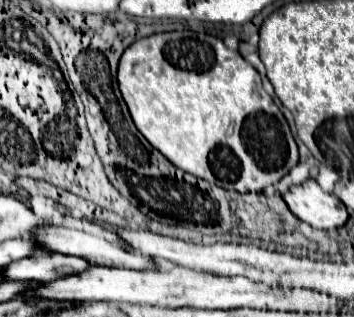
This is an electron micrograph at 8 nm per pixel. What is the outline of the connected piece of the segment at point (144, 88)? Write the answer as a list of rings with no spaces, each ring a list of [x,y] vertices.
[[[183,30],[183,32],[163,32],[163,34],[153,34],[153,36],[147,36],[147,38],[141,38],[137,42],[133,42],[121,56],[119,60],[119,70],[117,70],[117,82],[119,82],[119,90],[121,90],[121,96],[129,108],[129,114],[137,126],[137,130],[149,140],[149,144],[153,148],[157,148],[165,158],[169,158],[171,164],[175,164],[177,168],[201,178],[201,180],[207,180],[211,184],[217,184],[225,190],[237,190],[237,192],[261,192],[265,186],[269,184],[277,184],[285,174],[289,174],[289,170],[299,162],[299,152],[297,152],[297,144],[291,136],[291,130],[289,130],[289,124],[285,122],[281,110],[277,108],[277,104],[273,102],[273,98],[263,90],[263,84],[261,84],[261,76],[259,72],[247,62],[241,58],[239,52],[235,50],[229,50],[223,40],[215,38],[215,36],[209,36],[209,34],[203,34],[203,32],[191,32],[191,30]]]

